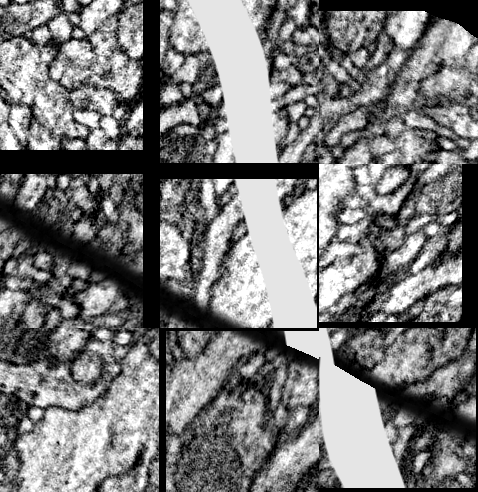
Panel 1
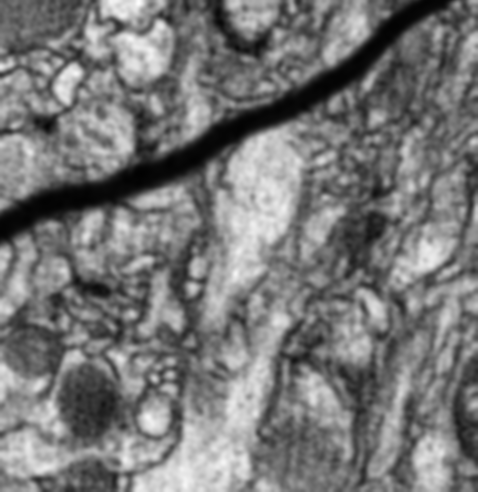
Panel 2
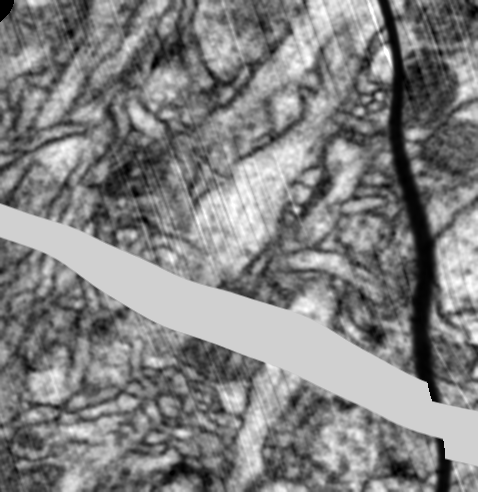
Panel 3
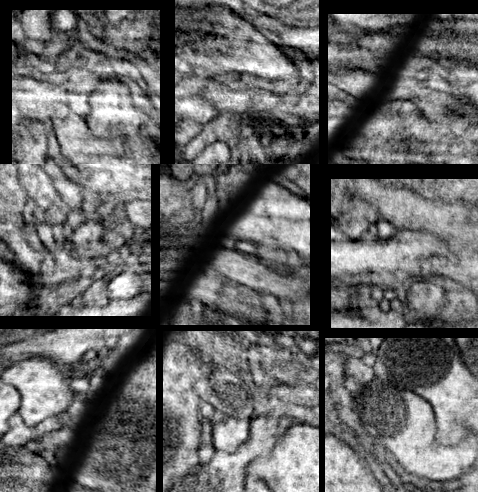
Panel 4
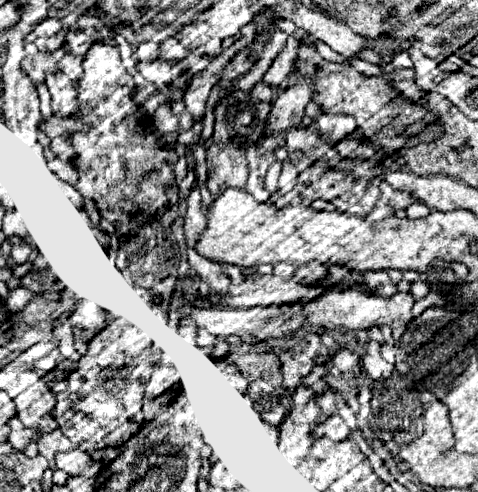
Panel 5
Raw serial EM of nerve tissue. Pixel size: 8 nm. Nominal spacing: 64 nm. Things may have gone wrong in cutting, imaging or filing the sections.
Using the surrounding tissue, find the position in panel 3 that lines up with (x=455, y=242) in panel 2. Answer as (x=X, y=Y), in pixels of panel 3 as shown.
(x=40, y=158)

